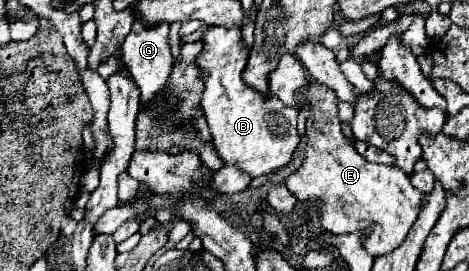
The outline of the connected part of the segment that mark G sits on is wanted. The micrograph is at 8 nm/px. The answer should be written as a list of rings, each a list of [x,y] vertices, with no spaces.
[[[136,19],[132,31],[122,43],[120,53],[134,83],[142,91],[142,103],[152,103],[152,99],[156,99],[156,95],[160,95],[168,85],[168,75],[172,75],[172,67],[174,67],[174,57],[170,53],[170,25],[162,23],[156,27],[146,27]]]

